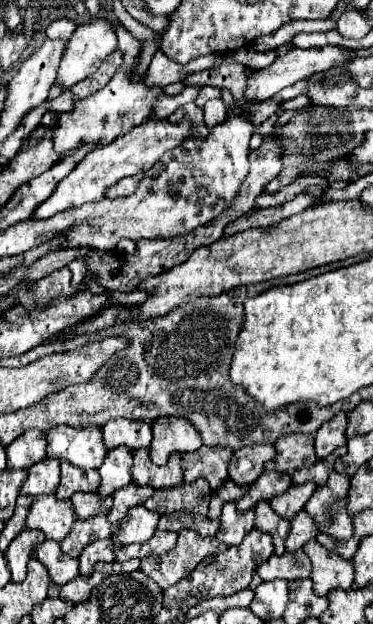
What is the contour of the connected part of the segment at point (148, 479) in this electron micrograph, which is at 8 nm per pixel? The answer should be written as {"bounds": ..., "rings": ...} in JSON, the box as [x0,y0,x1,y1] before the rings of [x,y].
{"bounds":[132,449,184,489],"rings":[[[138,449],[138,451],[134,451],[132,481],[138,485],[150,485],[154,489],[178,487],[184,483],[180,463],[182,463],[180,455],[170,455],[170,463],[166,467],[158,467],[158,465],[150,463],[146,449]]]}

